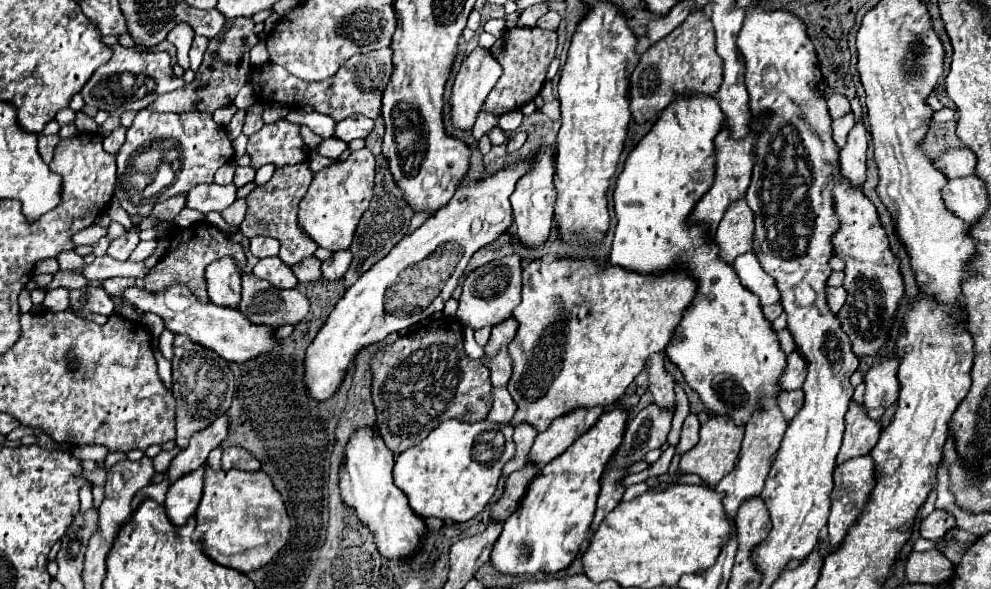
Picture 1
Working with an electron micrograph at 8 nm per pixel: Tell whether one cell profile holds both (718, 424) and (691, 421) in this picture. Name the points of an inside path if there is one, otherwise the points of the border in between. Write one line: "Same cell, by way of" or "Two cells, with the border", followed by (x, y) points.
Two cells, with the border (682, 455), (690, 451), (690, 449), (693, 449), (699, 443), (699, 430), (701, 425)

